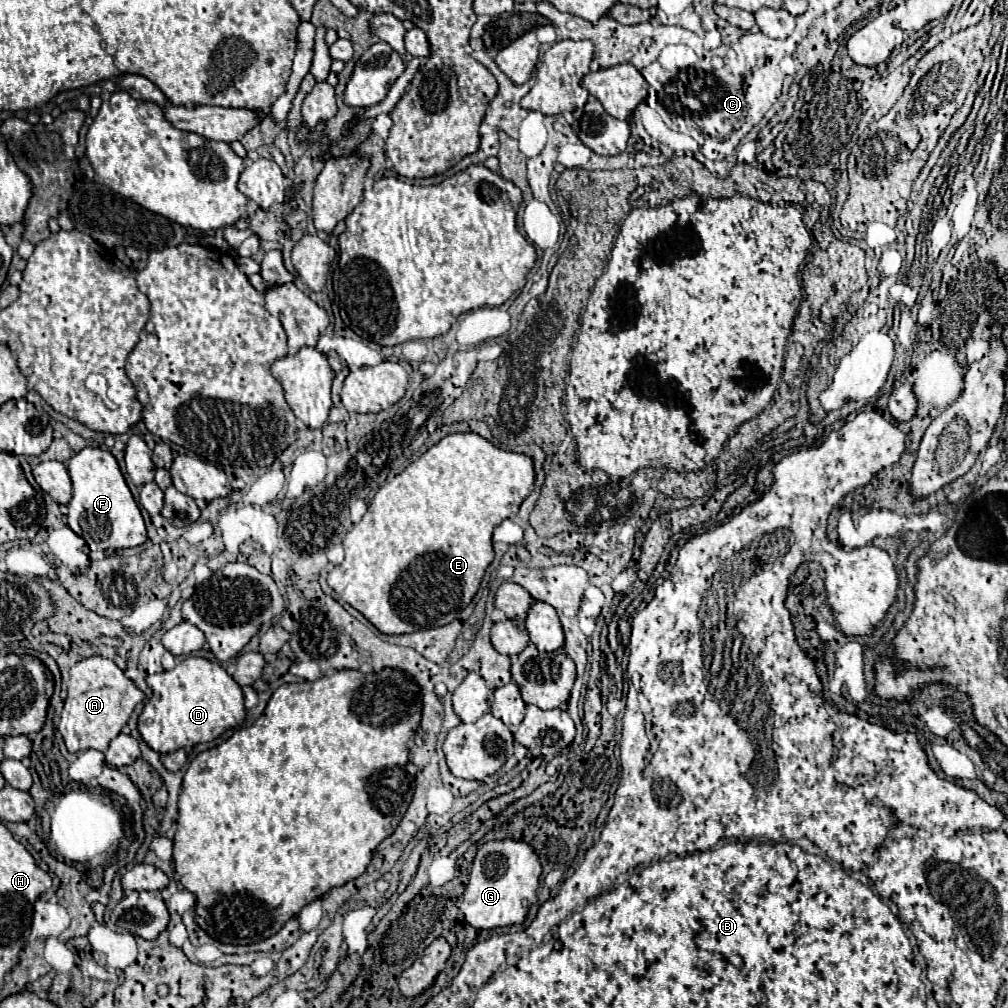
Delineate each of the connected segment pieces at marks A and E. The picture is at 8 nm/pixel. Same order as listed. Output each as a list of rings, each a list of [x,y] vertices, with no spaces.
[[[95,655],[73,665],[67,687],[67,699],[59,723],[59,733],[63,735],[67,751],[69,753],[85,749],[105,751],[109,741],[121,733],[135,705],[141,703],[143,699],[145,695],[133,685],[129,677],[125,677],[125,673],[111,659]]]
[[[475,433],[447,435],[439,443],[435,443],[427,453],[423,453],[417,461],[413,461],[403,473],[393,477],[389,483],[385,483],[375,493],[375,497],[371,499],[369,509],[363,515],[363,519],[345,535],[345,539],[343,539],[345,561],[329,571],[327,583],[345,603],[355,607],[363,617],[367,617],[385,635],[403,635],[403,633],[415,633],[415,631],[421,631],[421,629],[431,629],[435,625],[437,627],[447,625],[447,623],[451,623],[459,615],[459,611],[463,607],[467,607],[471,603],[473,595],[479,589],[479,583],[481,583],[481,577],[483,577],[485,569],[493,561],[493,547],[491,547],[491,533],[493,533],[493,529],[497,527],[497,523],[513,517],[519,511],[521,501],[533,491],[533,483],[535,483],[535,471],[533,471],[531,457],[497,449],[487,439],[483,439],[483,437],[475,435]]]

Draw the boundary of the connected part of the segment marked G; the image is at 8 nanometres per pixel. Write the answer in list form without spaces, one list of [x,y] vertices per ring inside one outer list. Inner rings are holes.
[[[493,839],[479,845],[471,863],[469,883],[465,887],[461,911],[475,929],[493,929],[523,923],[529,905],[537,901],[537,887],[541,877],[541,861],[535,849],[517,839]]]

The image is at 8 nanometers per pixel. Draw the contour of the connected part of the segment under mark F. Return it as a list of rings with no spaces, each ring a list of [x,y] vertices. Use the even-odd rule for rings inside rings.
[[[85,447],[67,461],[67,469],[73,481],[73,497],[67,505],[67,525],[87,541],[91,551],[137,547],[147,541],[141,511],[115,457],[107,449]]]

